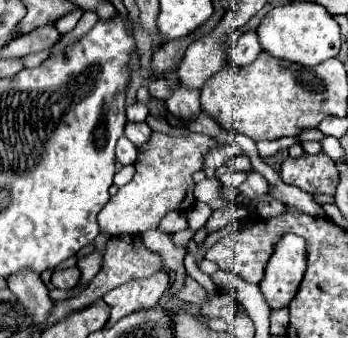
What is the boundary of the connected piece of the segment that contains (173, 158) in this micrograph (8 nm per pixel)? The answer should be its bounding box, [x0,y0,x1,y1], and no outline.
[98,132,220,236]

